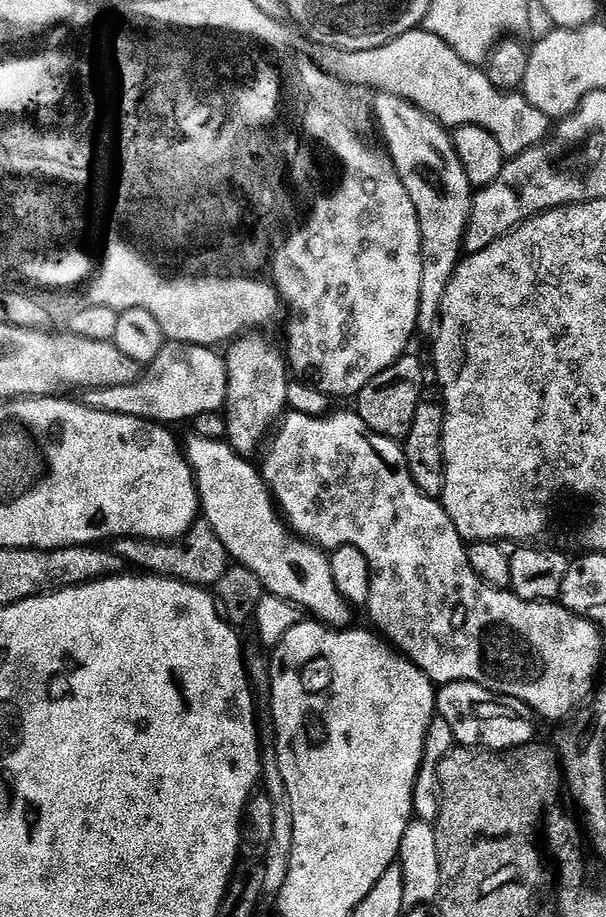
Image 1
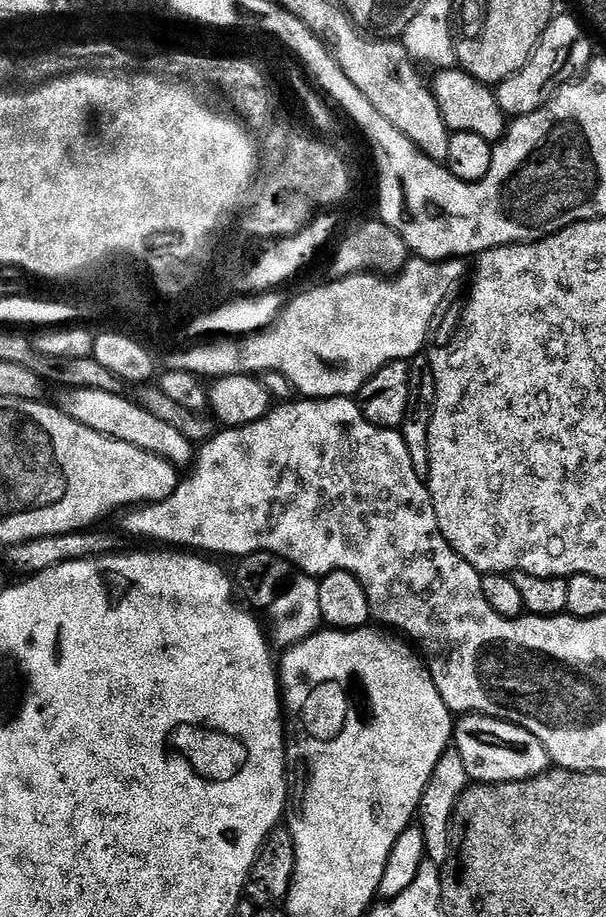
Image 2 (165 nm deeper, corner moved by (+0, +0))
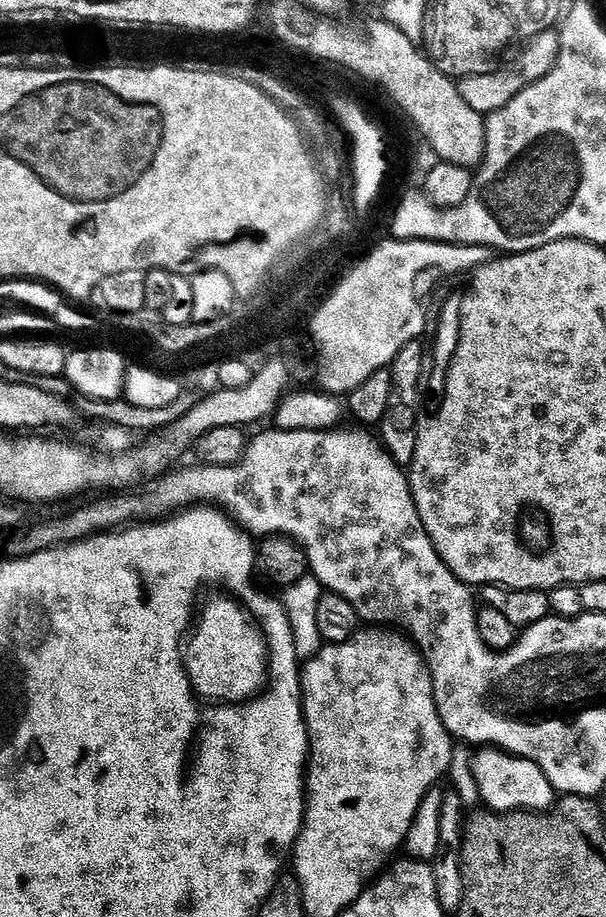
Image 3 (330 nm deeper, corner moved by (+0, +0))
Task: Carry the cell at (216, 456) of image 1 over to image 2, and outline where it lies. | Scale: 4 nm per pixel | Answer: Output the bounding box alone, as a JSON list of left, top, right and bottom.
[58,388,193,469]

